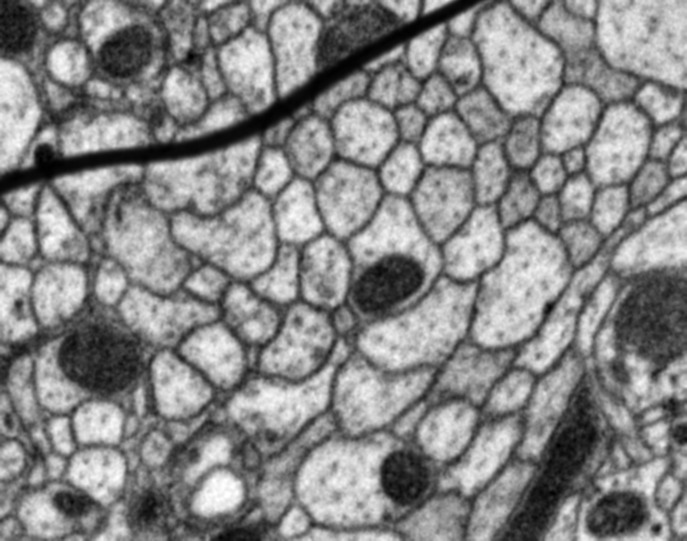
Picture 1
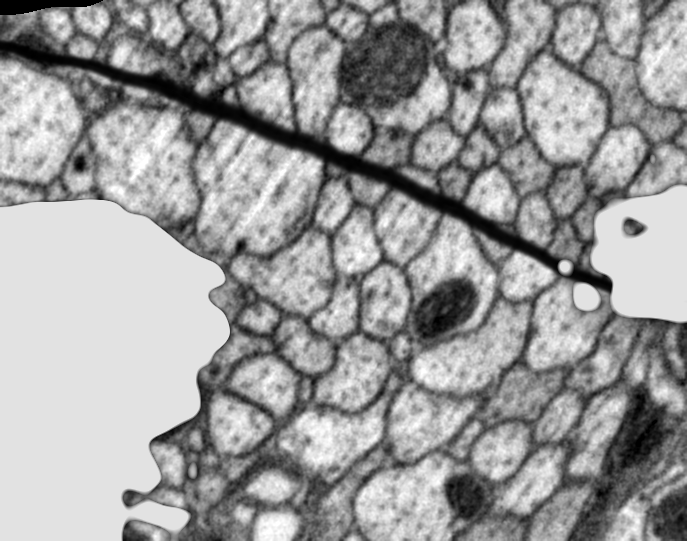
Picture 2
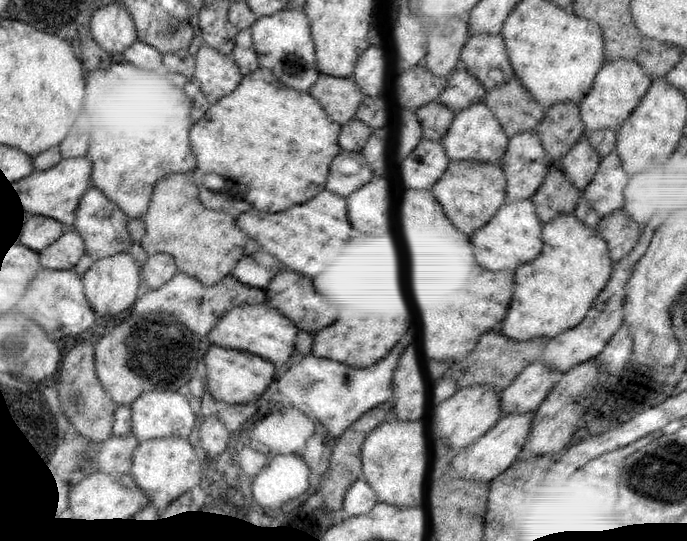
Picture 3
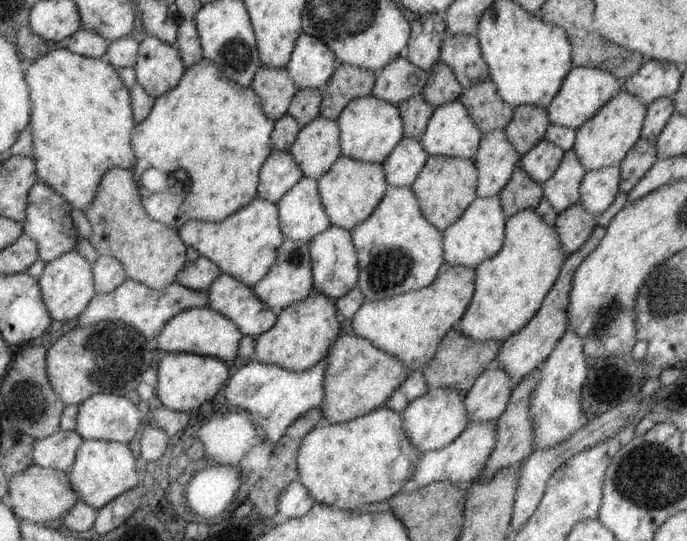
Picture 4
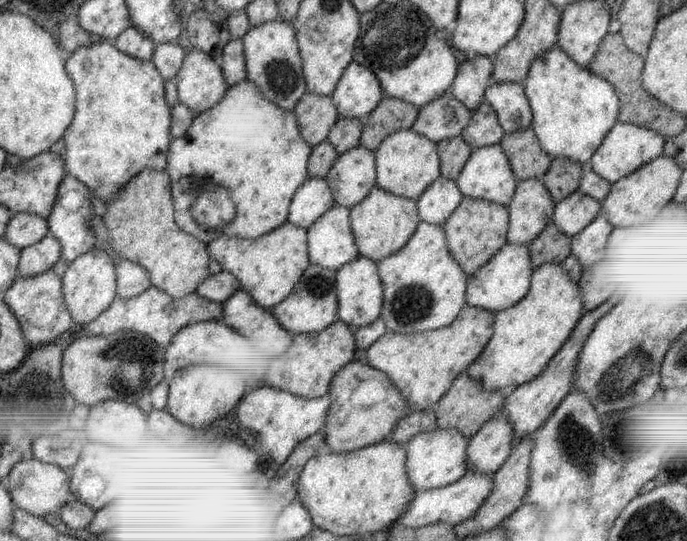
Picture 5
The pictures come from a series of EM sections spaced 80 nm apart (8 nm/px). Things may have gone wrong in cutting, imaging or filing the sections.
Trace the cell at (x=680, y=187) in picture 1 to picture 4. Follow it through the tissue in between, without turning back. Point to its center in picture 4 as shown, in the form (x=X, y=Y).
(x=665, y=171)

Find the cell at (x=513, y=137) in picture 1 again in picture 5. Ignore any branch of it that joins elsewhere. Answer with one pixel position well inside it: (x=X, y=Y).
(x=564, y=175)

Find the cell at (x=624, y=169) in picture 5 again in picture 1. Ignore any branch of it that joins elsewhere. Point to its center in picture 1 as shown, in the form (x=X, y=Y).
(x=569, y=122)

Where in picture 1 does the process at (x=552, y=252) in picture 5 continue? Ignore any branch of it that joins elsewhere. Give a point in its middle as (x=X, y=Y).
(x=518, y=204)

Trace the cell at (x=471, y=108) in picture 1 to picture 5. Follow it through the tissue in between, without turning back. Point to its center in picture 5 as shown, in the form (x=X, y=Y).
(x=526, y=158)

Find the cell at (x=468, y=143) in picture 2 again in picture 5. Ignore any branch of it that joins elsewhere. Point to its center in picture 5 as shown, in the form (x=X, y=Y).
(x=483, y=129)

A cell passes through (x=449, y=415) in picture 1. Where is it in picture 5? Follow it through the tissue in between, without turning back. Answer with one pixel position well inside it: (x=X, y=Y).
(x=435, y=458)

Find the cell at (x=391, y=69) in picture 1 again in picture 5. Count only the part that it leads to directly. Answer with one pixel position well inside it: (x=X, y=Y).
(x=445, y=118)

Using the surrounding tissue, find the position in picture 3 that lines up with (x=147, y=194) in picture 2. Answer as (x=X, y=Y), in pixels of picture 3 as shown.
(x=147, y=155)

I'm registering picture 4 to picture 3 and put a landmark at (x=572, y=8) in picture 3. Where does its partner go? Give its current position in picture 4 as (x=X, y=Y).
(x=538, y=10)

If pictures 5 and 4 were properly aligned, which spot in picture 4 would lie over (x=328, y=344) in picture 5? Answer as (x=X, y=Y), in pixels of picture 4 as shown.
(x=310, y=320)

